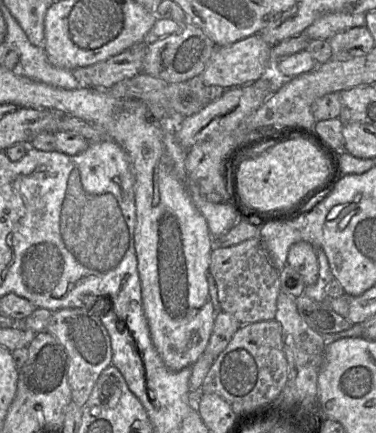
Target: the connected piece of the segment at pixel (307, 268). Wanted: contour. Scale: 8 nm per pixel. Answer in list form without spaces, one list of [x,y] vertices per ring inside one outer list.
[[[300,241],[293,244],[288,251],[287,264],[300,274],[306,286],[316,283],[319,262],[316,249],[309,242]]]

